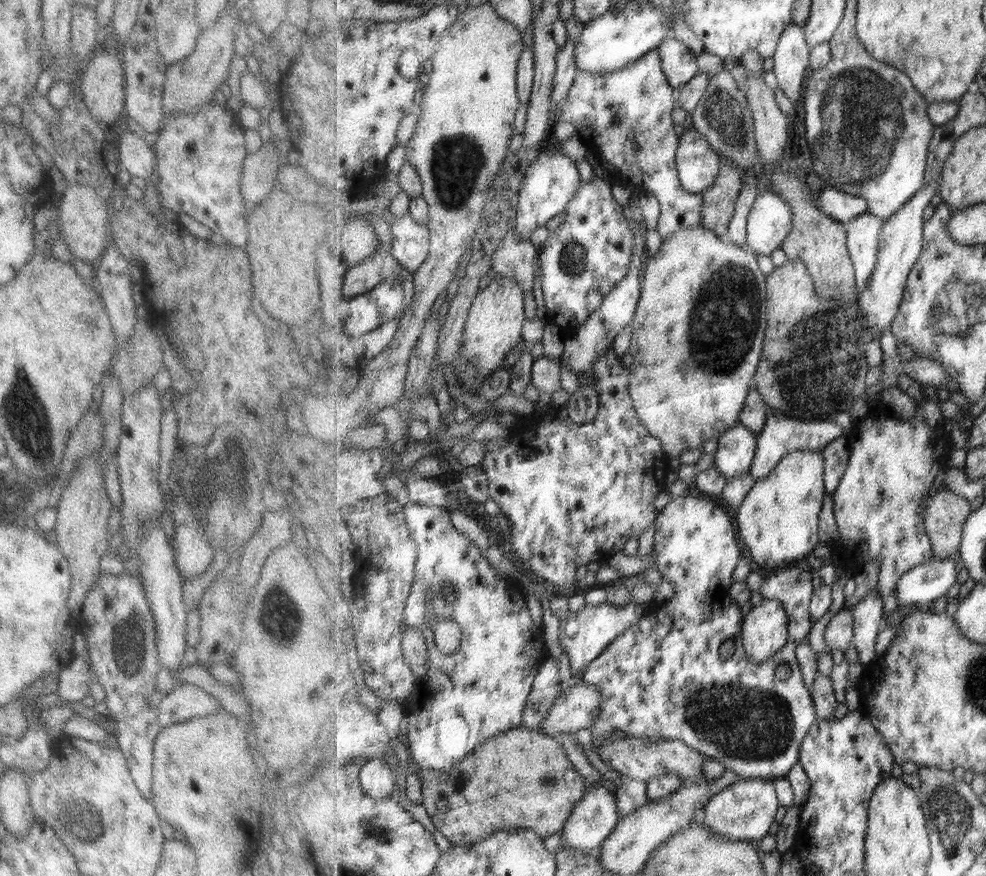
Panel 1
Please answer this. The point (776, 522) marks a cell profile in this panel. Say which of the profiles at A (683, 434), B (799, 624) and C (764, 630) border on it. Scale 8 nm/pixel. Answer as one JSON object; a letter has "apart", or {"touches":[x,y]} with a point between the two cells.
{"A":"apart","B":{"touches":[781,567]},"C":"apart"}

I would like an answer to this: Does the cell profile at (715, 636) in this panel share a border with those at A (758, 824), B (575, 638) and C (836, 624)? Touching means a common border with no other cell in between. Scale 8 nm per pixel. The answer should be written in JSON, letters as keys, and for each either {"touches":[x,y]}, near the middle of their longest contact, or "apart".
{"A":{"touches":[756,777]},"B":{"touches":[604,650]},"C":"apart"}

